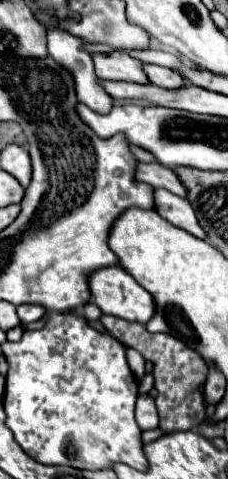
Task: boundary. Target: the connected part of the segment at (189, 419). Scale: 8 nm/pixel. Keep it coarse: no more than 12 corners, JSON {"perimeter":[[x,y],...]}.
{"perimeter":[[101,315],[111,337],[153,363],[159,427],[199,427],[199,387],[197,351],[141,323]]}

